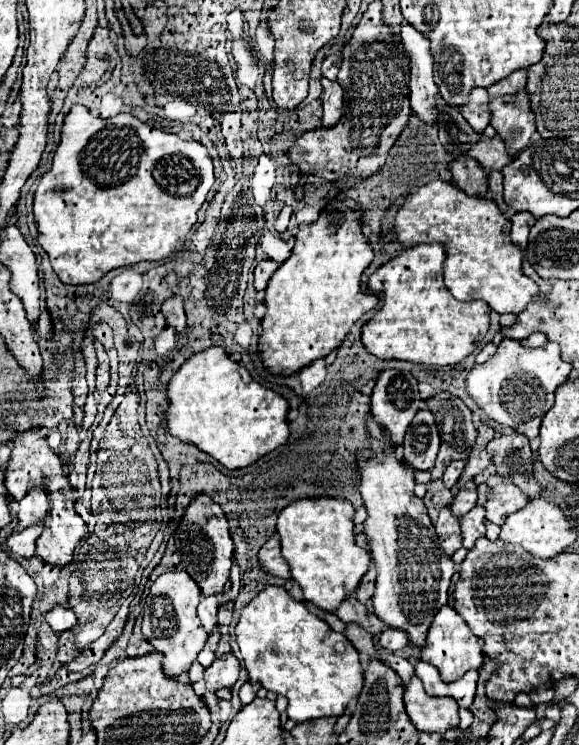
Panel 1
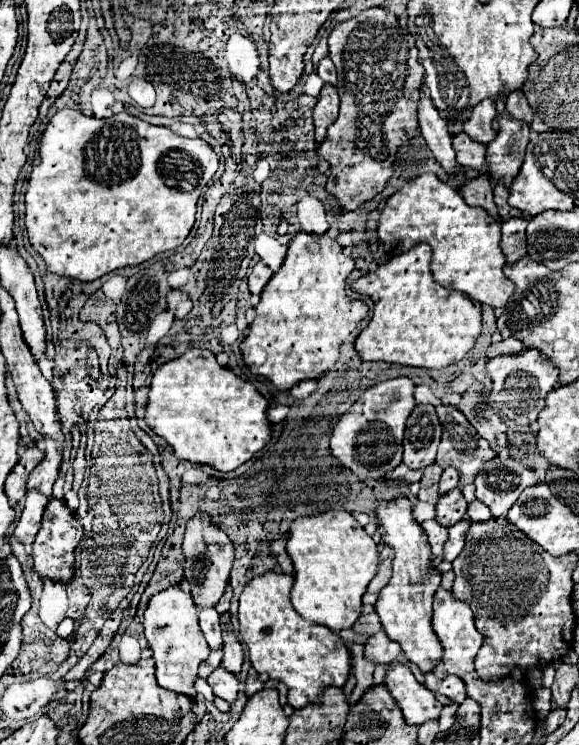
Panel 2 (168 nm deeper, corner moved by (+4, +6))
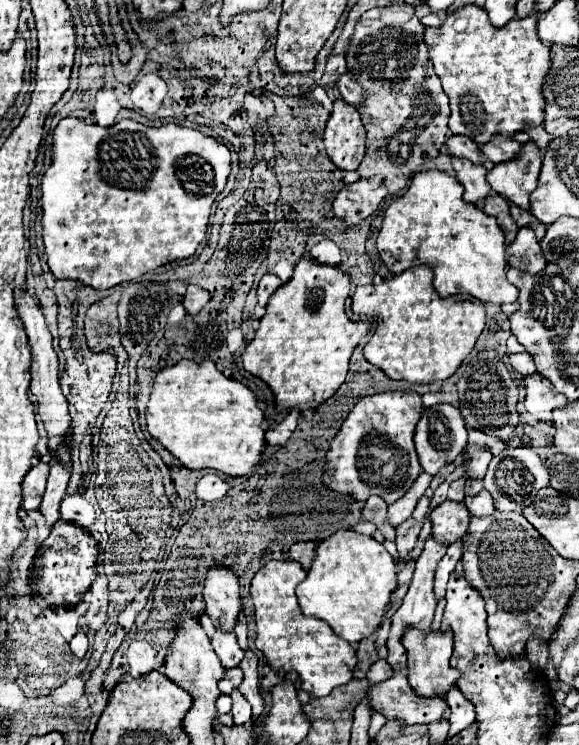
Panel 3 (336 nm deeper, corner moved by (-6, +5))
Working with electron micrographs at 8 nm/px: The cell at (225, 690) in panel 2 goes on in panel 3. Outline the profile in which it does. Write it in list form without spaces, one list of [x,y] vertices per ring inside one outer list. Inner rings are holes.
[[[232,690],[230,694],[232,698],[232,716],[234,716],[234,724],[246,724],[250,718],[252,718],[252,708],[248,706],[248,700],[236,690]]]

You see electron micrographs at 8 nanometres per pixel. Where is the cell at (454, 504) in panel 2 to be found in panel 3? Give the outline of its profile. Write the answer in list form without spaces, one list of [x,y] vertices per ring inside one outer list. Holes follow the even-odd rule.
[[[446,500],[430,512],[430,520],[432,520],[432,536],[440,542],[452,544],[454,540],[466,534],[470,512],[464,506],[464,502]]]

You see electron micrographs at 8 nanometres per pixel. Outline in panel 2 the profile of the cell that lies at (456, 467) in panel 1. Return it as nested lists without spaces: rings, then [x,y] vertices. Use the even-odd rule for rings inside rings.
[[[446,469],[440,479],[440,495],[446,495],[448,491],[458,487],[458,471],[456,469]]]

